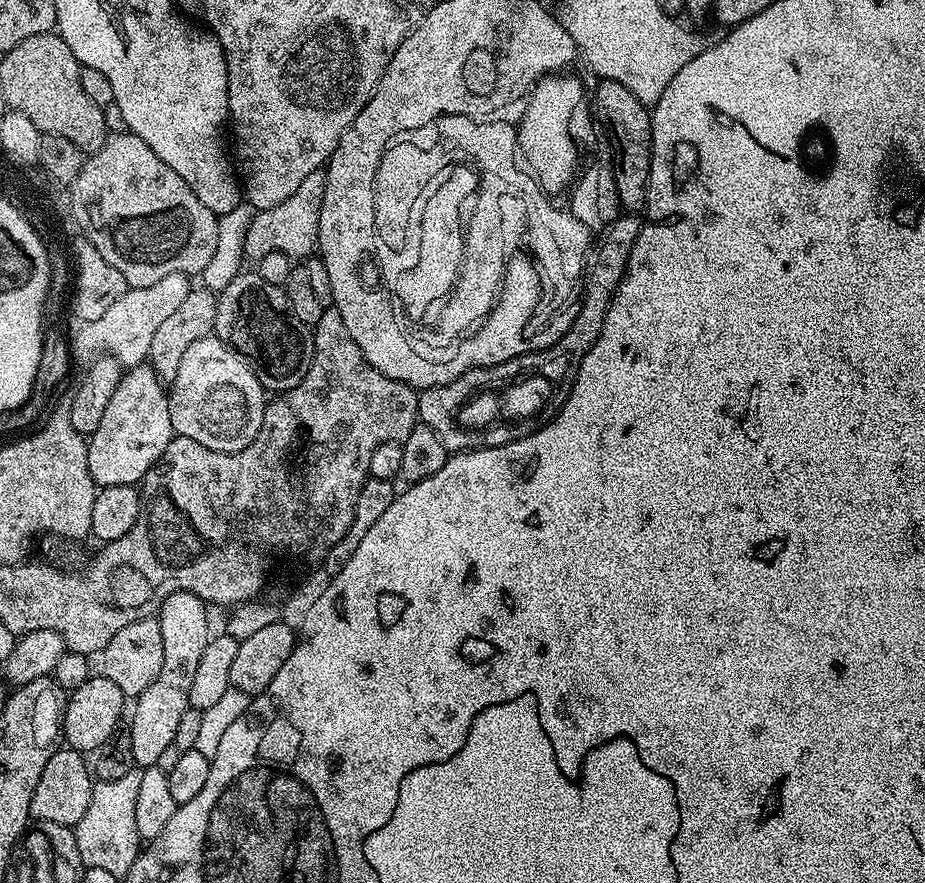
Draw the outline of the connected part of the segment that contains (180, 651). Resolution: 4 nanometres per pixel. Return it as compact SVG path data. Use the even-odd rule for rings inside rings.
M175 592L170 594L162 602L158 613L158 619L162 626L162 670L158 670L158 678L142 690L140 696L135 697L136 709L132 712L132 724L128 728L130 734L130 746L134 746L134 765L137 769L155 768L161 763L160 759L167 754L168 748L174 745L174 734L178 734L178 722L182 714L186 714L189 708L190 686L193 685L194 674L197 671L198 662L201 661L202 650L210 639L208 632L209 605L198 599L192 592Z

